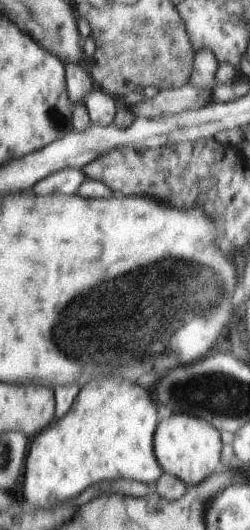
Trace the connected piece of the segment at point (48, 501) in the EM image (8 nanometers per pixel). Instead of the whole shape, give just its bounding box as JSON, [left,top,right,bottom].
[20,377,162,509]

